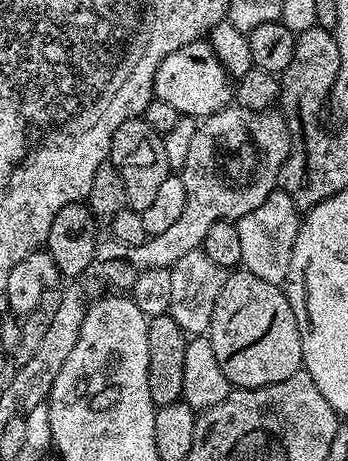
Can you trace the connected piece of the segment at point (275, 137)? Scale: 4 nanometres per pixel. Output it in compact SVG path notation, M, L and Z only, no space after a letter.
M229 105L202 118L198 125L189 139L185 163L179 170L185 192L183 215L167 231L150 236L142 245L129 246L107 239L97 246L92 272L114 281L121 288L118 290L128 290L143 271L169 269L187 251L201 249L207 231L215 223L236 223L247 211L255 211L278 188L291 147L289 128L280 112L273 109L251 112L249 108Z

